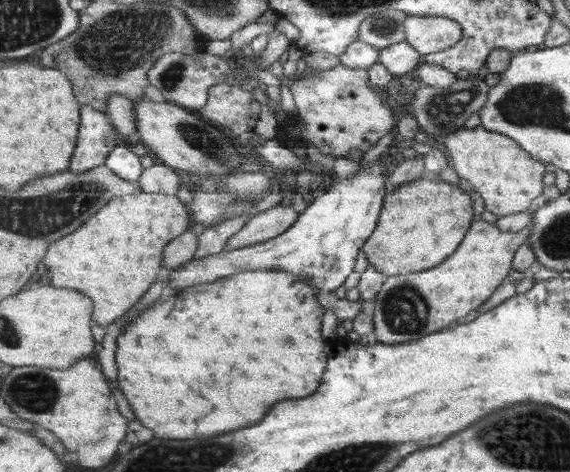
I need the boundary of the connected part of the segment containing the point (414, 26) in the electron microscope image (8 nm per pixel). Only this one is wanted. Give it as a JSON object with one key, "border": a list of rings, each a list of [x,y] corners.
{"border":[[[410,16],[404,20],[405,40],[418,54],[450,48],[461,37],[460,25],[442,16]]]}

